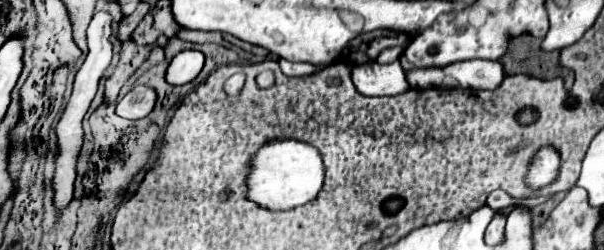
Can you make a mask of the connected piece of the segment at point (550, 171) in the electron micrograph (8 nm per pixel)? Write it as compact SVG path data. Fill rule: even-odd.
M541 146L529 162L525 174L525 186L531 190L541 190L557 180L561 168L561 156L553 146Z

